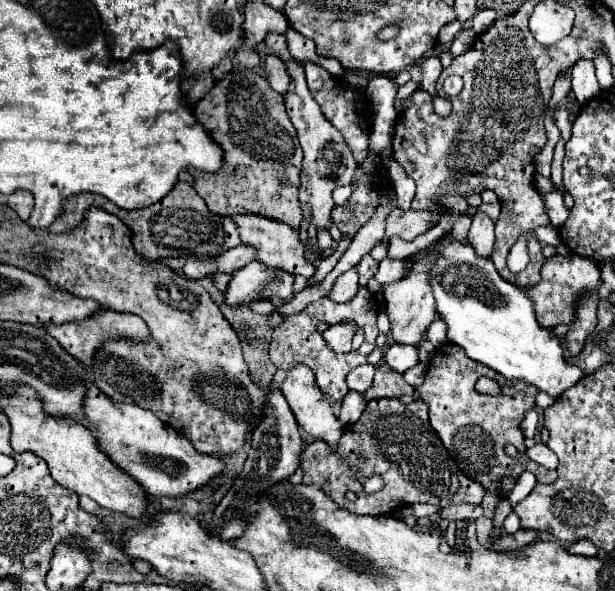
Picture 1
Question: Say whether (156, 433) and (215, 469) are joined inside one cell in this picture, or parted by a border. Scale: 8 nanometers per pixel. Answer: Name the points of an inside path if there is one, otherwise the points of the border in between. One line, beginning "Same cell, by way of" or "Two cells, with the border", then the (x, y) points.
Same cell, by way of (172, 450)

